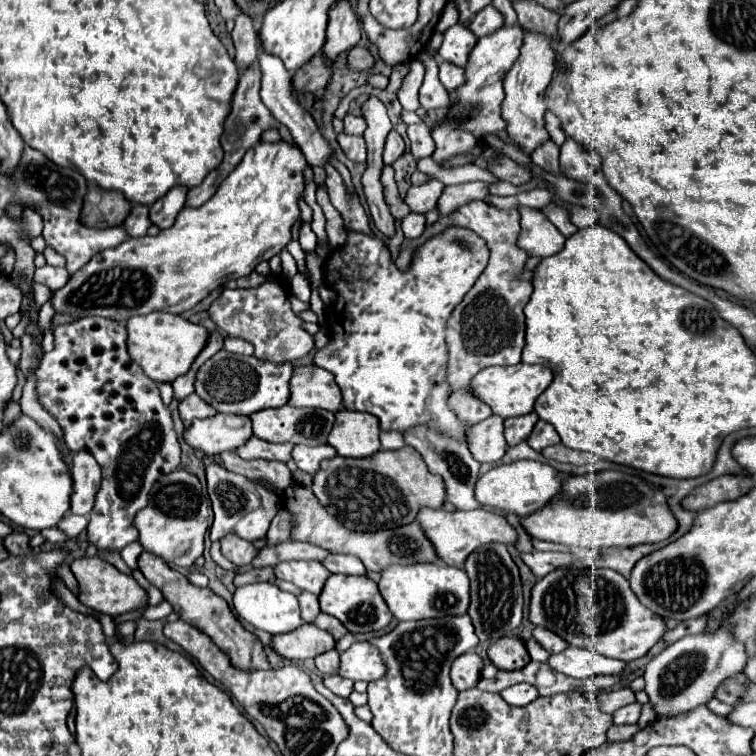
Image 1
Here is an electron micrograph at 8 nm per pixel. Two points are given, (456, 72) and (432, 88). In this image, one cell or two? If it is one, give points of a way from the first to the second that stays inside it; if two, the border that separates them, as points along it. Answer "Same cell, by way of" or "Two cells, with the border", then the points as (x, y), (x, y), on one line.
Two cells, with the border (438, 61), (439, 79), (441, 80), (441, 83), (444, 85), (444, 88), (447, 89), (448, 92), (450, 92)

